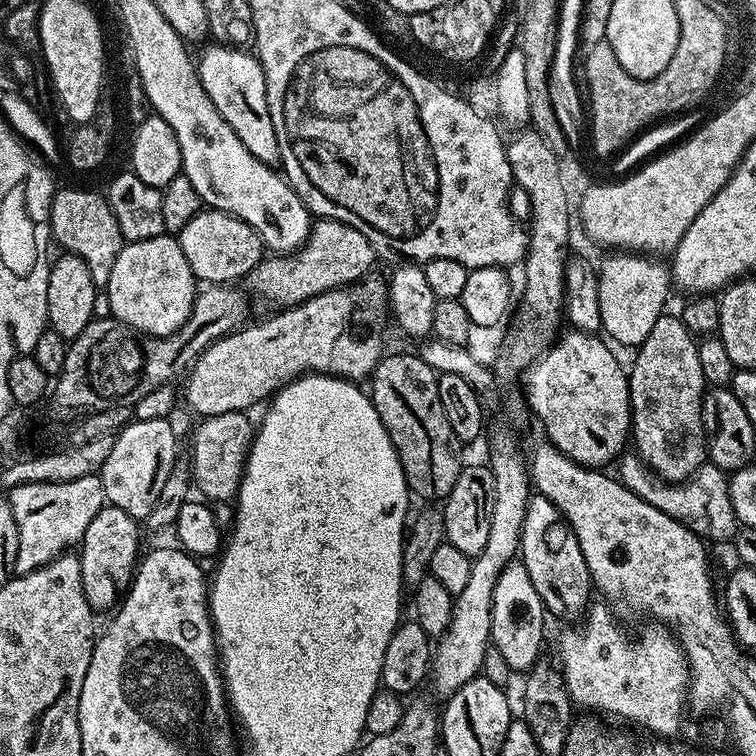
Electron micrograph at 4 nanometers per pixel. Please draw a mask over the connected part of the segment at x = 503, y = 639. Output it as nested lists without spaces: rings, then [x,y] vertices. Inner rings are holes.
[[[522,562],[507,564],[498,574],[498,582],[494,582],[492,605],[490,606],[490,644],[496,647],[512,674],[524,674],[536,667],[541,659],[540,651],[544,648],[544,616],[546,609],[542,598],[538,598],[538,590],[534,590],[534,582],[530,582],[530,574],[526,574],[526,566]]]

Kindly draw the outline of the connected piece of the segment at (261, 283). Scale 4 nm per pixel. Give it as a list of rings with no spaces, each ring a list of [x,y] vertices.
[[[317,219],[308,231],[308,239],[291,254],[272,254],[246,278],[258,295],[276,306],[301,304],[331,288],[351,286],[369,275],[378,255],[367,241],[366,234],[336,220]]]

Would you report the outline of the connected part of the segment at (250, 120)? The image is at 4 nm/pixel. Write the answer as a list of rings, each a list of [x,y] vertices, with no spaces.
[[[223,46],[211,47],[201,54],[200,62],[198,58],[200,85],[206,90],[210,102],[214,102],[214,106],[218,106],[222,118],[226,118],[226,122],[232,127],[234,134],[238,134],[238,138],[242,138],[242,146],[246,146],[246,150],[250,150],[250,154],[254,154],[254,158],[275,165],[280,159],[278,138],[274,130],[274,122],[270,122],[270,110],[266,102],[266,78],[259,59],[248,50]]]

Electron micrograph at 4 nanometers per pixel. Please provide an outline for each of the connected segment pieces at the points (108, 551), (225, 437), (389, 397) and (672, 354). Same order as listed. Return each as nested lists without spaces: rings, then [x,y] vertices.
[[[111,506],[98,510],[90,526],[86,526],[86,534],[78,545],[78,555],[82,566],[82,590],[86,594],[86,602],[93,610],[115,609],[122,593],[131,584],[142,552],[140,532],[136,528],[139,528],[138,522],[133,516],[126,514],[126,510]]]
[[[244,412],[205,416],[193,430],[190,471],[195,487],[200,487],[201,497],[209,496],[204,498],[212,502],[228,502],[235,497],[236,489],[240,486],[240,475],[244,472],[248,447],[252,444],[254,435],[254,424],[246,417]]]
[[[396,352],[381,356],[370,377],[370,395],[374,410],[378,410],[378,418],[382,418],[382,426],[386,426],[386,434],[390,434],[390,442],[394,442],[394,450],[402,462],[402,470],[406,474],[408,491],[413,497],[421,496],[424,502],[443,502],[454,490],[454,482],[458,482],[458,474],[462,467],[459,460],[462,445],[450,430],[450,422],[442,410],[442,401],[438,399],[438,382],[440,376],[424,360],[423,355],[412,352]]]
[[[663,313],[650,334],[635,351],[636,358],[628,370],[628,389],[631,396],[631,435],[640,459],[661,479],[669,483],[687,480],[707,459],[707,433],[703,421],[704,394],[707,389],[702,364],[698,359],[697,343],[679,315]]]

